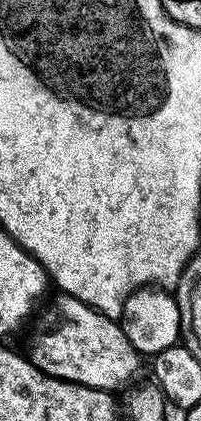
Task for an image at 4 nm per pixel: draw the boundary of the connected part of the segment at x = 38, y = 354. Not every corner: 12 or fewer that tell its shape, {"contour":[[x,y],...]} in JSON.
{"contour":[[50,297],[29,361],[96,390],[128,387],[143,358],[120,321]]}

